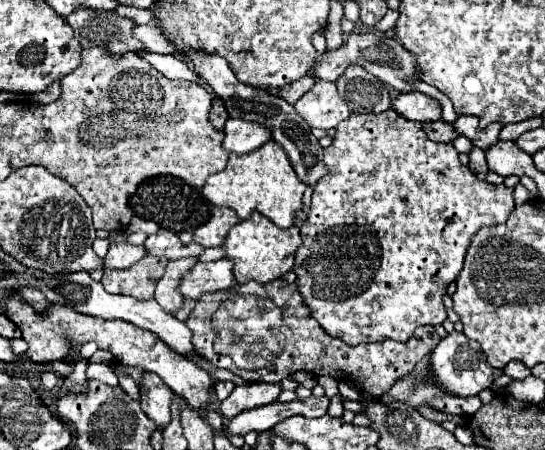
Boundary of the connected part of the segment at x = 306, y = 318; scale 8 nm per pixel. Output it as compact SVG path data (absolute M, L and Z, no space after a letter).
M273 280L269 284L247 282L243 286L233 286L227 290L227 294L231 292L255 292L257 296L271 296L271 300L279 308L283 308L283 324L287 324L287 348L283 348L283 356L279 356L279 360L271 360L267 368L233 368L231 356L217 354L217 368L227 368L247 382L279 382L297 368L309 368L309 372L313 372L315 376L339 376L343 380L353 380L359 390L373 396L383 396L397 380L409 376L417 362L423 360L439 342L433 326L419 326L407 342L383 340L377 344L347 346L339 338L325 336L323 328L319 328L317 320L311 316L307 304L303 304L303 298L299 296L295 284L287 284L283 280Z

